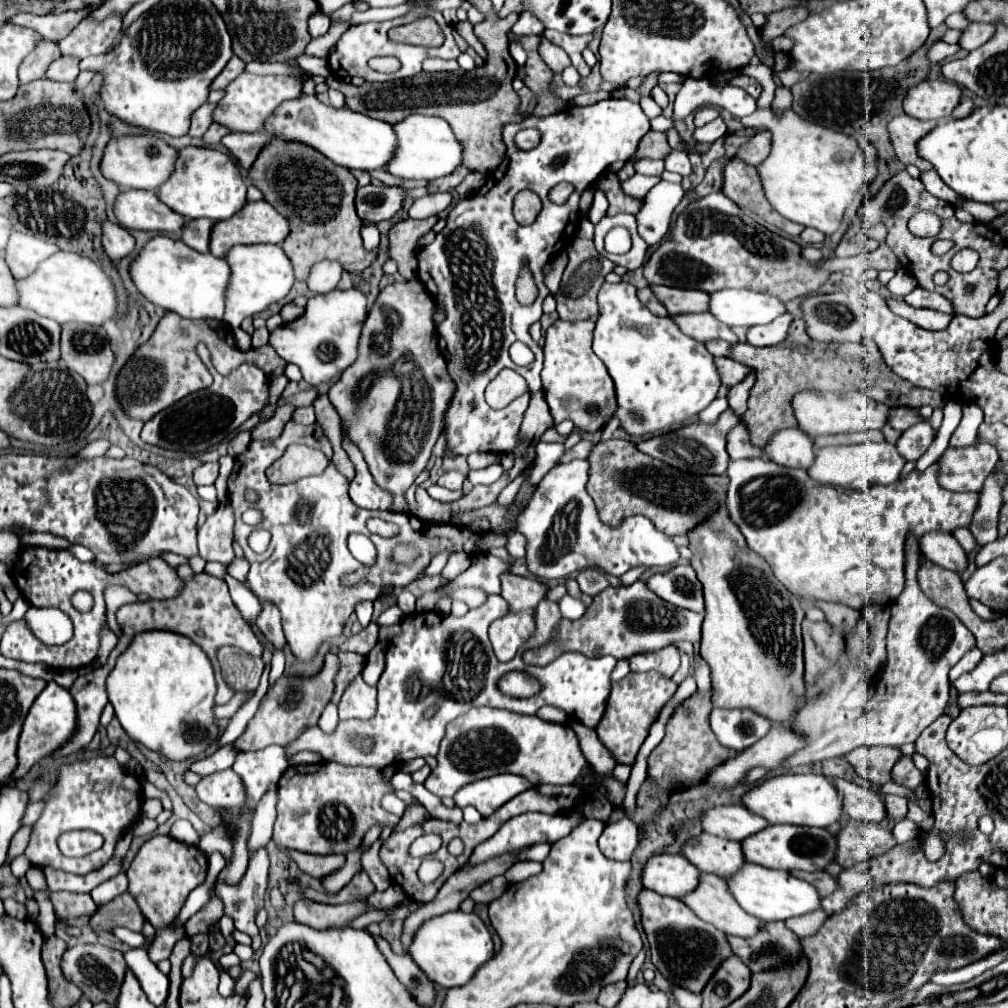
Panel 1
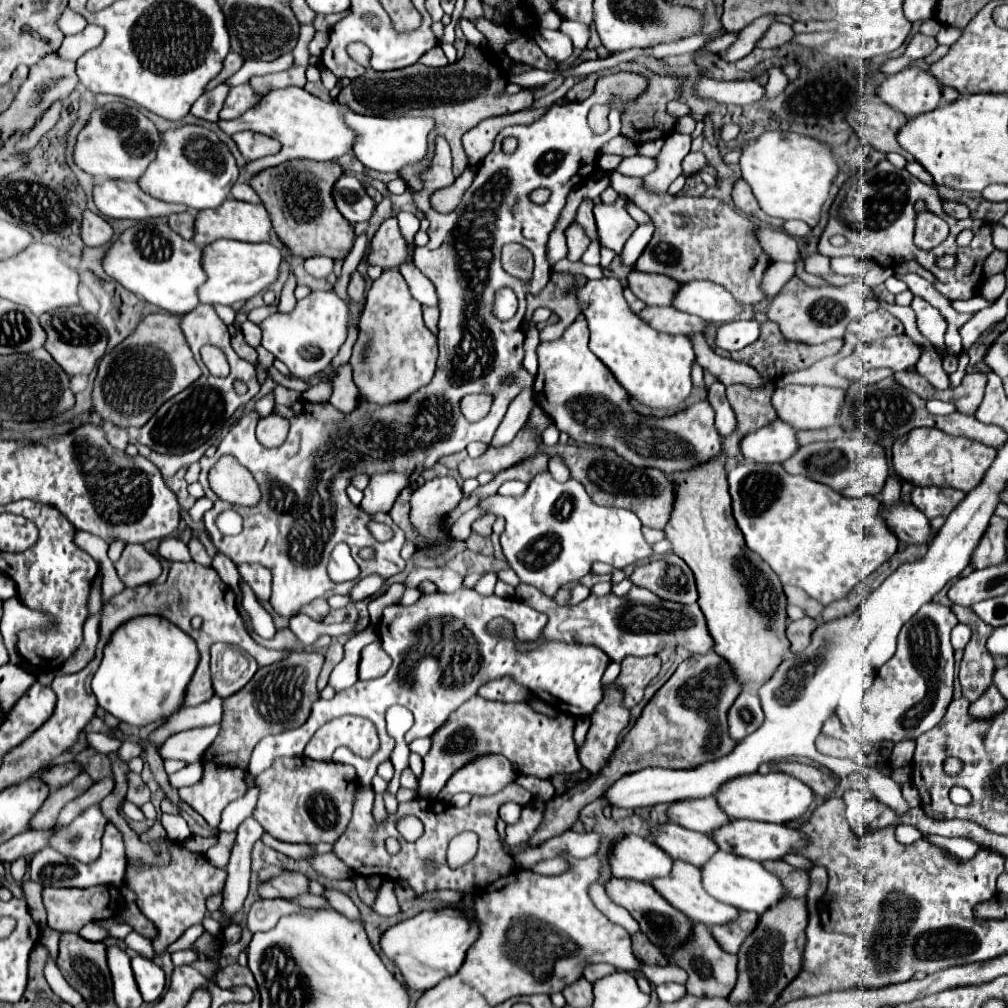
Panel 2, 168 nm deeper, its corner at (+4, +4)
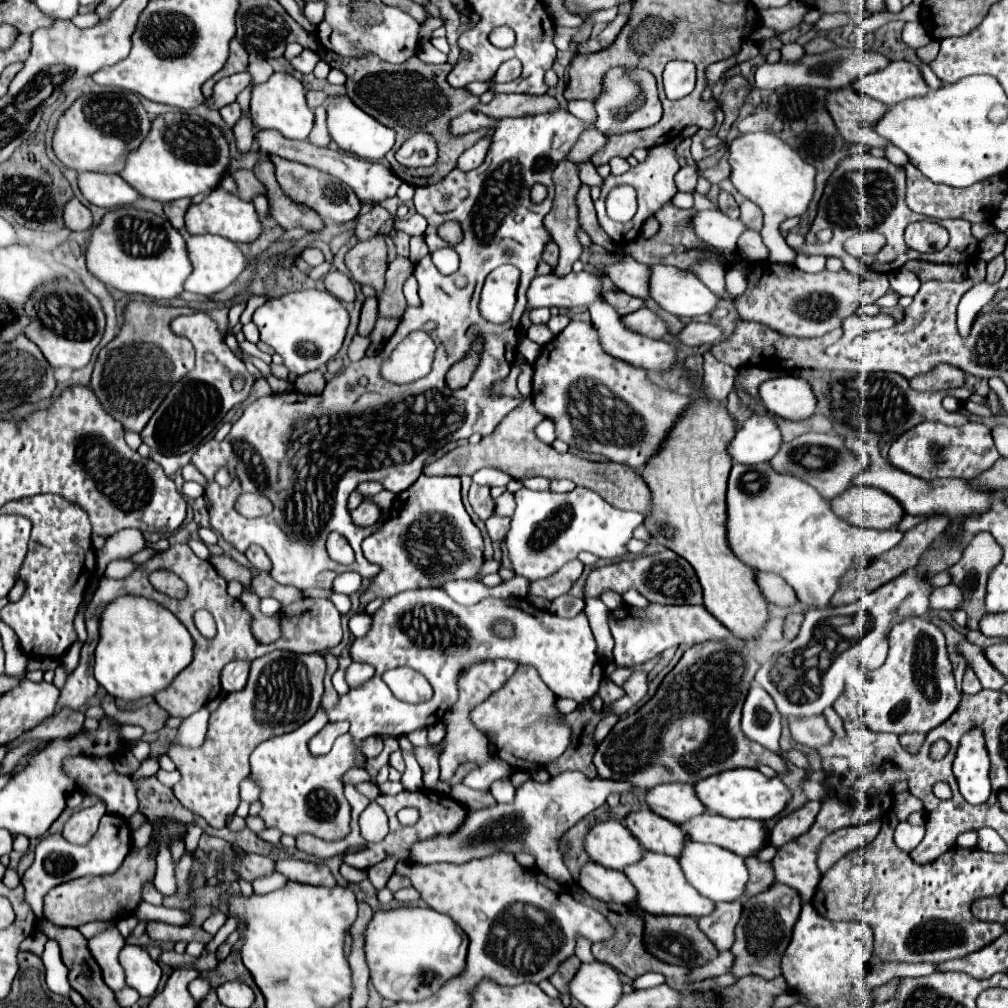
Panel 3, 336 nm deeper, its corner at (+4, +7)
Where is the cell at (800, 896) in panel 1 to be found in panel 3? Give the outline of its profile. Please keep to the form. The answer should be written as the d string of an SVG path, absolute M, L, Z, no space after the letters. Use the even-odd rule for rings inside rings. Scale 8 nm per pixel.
M684 842L684 848L678 856L680 868L684 872L684 878L690 886L694 886L702 896L710 898L712 902L732 902L740 900L744 886L748 882L748 870L744 866L744 858L724 850L716 844L700 844L700 842Z

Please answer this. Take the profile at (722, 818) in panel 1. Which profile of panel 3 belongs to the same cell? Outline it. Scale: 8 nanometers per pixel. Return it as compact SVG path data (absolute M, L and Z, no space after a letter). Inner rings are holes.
M660 784L646 792L646 804L650 810L674 824L682 824L696 814L706 812L704 804L696 798L696 792L688 784Z

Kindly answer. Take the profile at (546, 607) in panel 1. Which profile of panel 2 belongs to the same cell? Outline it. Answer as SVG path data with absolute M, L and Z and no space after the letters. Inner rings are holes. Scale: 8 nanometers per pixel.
M458 589L456 593L442 595L422 595L412 607L392 605L384 609L380 619L378 635L384 651L392 657L392 667L386 675L372 681L358 681L354 687L340 691L334 699L318 699L312 707L308 721L296 729L264 737L252 751L248 773L260 775L272 767L278 757L298 757L304 747L324 723L342 715L360 715L370 719L380 737L380 749L370 759L356 757L352 751L336 749L334 761L346 763L356 769L356 775L364 787L372 785L376 767L388 761L394 751L394 739L386 733L386 709L402 703L414 715L414 725L406 733L406 743L418 737L432 737L432 733L456 711L462 703L478 693L478 689L494 679L512 677L516 683L524 685L532 695L546 701L560 713L572 717L588 717L594 713L596 705L602 701L602 675L610 665L606 653L592 645L568 645L568 643L544 643L536 651L520 653L516 651L516 641L488 631L488 623L496 617L506 619L514 627L516 641L536 641L542 635L542 627L548 617L514 597L482 597L472 589Z

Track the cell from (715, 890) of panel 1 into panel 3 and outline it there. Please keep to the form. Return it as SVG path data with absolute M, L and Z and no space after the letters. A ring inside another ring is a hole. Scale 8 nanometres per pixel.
M644 850L642 858L622 870L626 878L636 886L636 894L640 898L640 908L648 914L680 914L680 916L706 916L714 910L714 902L692 890L688 882L684 882L684 874L680 874L680 864L676 864L674 856L648 852Z

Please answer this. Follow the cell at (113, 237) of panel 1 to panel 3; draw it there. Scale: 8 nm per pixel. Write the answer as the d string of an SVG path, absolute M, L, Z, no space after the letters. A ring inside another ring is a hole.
M70 198L66 204L64 204L64 224L66 228L70 230L88 230L92 226L92 214L90 210L76 198Z

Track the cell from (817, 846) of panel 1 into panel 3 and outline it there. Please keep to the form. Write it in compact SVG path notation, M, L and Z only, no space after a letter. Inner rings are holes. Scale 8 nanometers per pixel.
M704 812L678 826L694 842L710 842L744 858L754 856L768 842L768 830L764 822L750 818L730 820L718 814Z

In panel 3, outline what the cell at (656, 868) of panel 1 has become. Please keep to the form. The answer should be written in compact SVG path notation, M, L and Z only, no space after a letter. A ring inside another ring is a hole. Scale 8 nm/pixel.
M618 820L594 824L584 836L584 850L590 860L612 870L622 870L624 866L640 860L644 852L640 842L636 842L636 838L628 834L628 828Z

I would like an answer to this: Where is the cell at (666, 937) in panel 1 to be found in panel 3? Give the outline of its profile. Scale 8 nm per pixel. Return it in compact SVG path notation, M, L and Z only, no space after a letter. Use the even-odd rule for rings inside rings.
M586 862L580 868L578 886L584 888L590 896L604 900L604 902L616 902L616 904L628 904L636 900L634 886L624 878L622 872L604 868L596 862Z

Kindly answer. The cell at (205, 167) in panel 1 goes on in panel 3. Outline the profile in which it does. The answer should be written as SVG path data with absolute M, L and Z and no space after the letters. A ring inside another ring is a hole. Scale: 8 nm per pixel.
M168 112L162 116L156 116L152 120L152 128L148 132L148 136L142 140L142 144L132 150L126 156L126 166L122 168L120 176L144 198L152 198L152 200L160 200L160 202L172 202L178 198L186 198L186 196L196 196L200 192L210 194L220 178L226 174L230 164L228 158L228 142L224 140L222 132L206 122L204 118L196 116L196 114L186 114L186 112Z

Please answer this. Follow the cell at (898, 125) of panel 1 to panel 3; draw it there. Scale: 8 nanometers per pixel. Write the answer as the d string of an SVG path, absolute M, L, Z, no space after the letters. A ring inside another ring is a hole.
M842 88L842 90L832 90L830 94L826 94L826 110L830 112L840 136L846 142L856 142L856 144L862 144L862 146L868 146L868 148L884 148L888 144L886 138L880 138L872 130L874 122L886 110L886 106L882 102L876 102L876 100L864 96L864 94L856 94L856 90L852 90L852 88Z

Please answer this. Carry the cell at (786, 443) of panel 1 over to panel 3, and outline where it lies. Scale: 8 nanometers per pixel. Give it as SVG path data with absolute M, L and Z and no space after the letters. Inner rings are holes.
M752 414L744 424L736 426L736 434L728 444L728 454L738 464L768 462L780 448L782 436L776 422L768 416Z

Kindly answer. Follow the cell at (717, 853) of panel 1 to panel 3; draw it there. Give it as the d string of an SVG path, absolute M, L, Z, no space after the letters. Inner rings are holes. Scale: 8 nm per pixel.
M652 810L630 812L626 816L626 828L646 850L662 852L670 856L680 854L686 838L676 824L668 822L666 818L660 818Z

